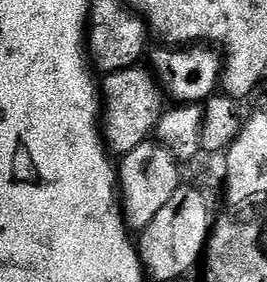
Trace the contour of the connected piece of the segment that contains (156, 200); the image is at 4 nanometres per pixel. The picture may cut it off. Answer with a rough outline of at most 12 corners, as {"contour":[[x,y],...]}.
{"contour":[[157,140],[121,155],[122,216],[146,230],[184,185],[183,167]]}

